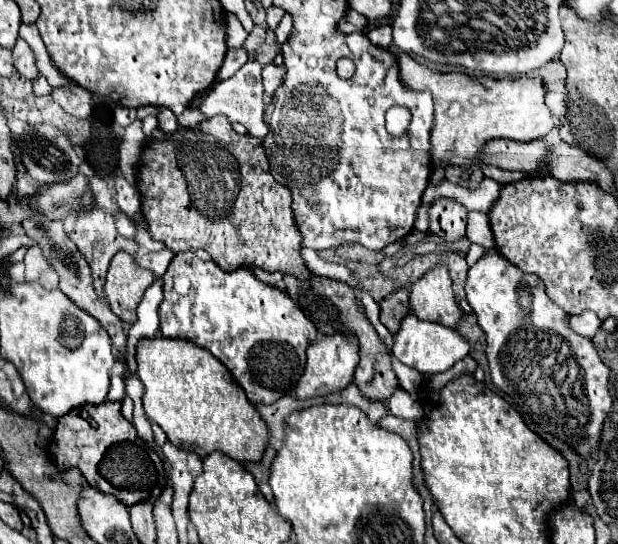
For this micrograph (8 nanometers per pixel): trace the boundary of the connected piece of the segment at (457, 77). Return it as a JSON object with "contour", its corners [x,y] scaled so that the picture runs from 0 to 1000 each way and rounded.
{"contour":[[[660,97],[644,101],[647,142],[663,164],[696,164],[702,178],[699,300],[702,303],[761,303],[773,274],[796,252],[864,259],[887,248],[896,233],[893,208],[880,189],[883,156],[874,142],[799,145],[761,142],[754,134],[709,134],[673,116]]]}

